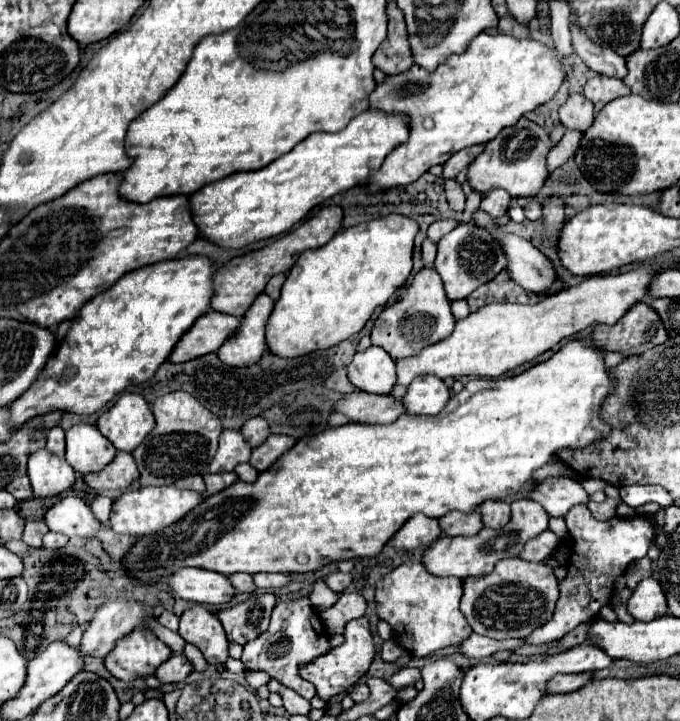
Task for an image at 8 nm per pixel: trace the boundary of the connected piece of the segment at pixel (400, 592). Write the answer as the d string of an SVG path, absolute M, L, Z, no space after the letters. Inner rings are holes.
M406 561L392 569L376 585L378 617L392 625L394 641L416 657L426 657L434 651L460 645L472 635L466 617L460 611L462 579L432 577L422 561Z

